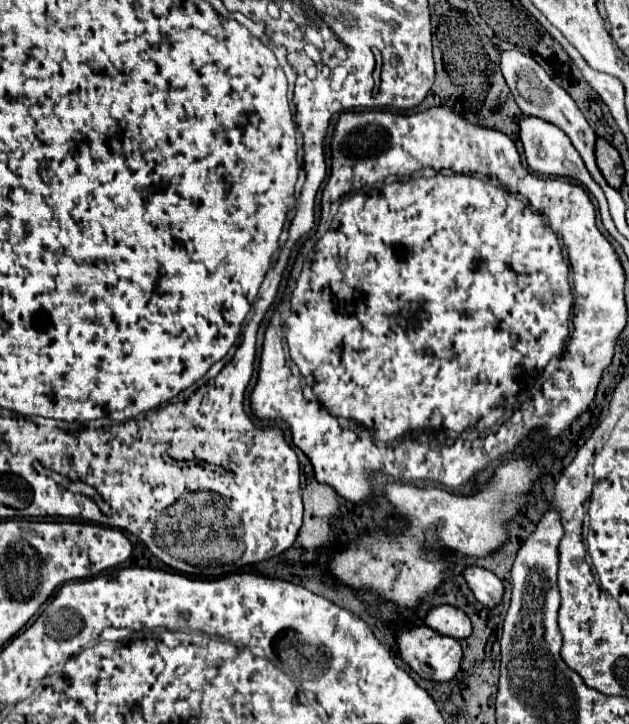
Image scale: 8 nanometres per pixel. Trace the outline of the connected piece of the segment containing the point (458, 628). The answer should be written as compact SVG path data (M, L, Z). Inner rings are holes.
M453 605L431 607L425 615L425 625L429 625L435 631L439 631L441 635L449 635L453 639L465 639L471 635L469 617Z

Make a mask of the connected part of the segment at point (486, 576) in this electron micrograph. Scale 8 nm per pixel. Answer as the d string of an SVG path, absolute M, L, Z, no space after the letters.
M471 565L471 567L463 569L463 575L465 575L465 581L467 581L469 589L475 593L479 603L483 603L485 607L495 607L501 601L503 583L495 573L487 571L483 567Z

